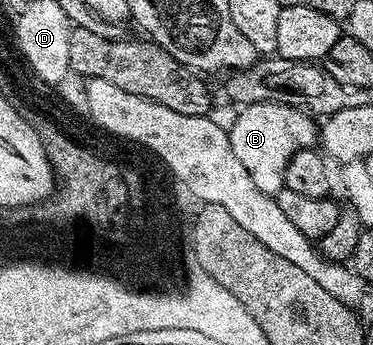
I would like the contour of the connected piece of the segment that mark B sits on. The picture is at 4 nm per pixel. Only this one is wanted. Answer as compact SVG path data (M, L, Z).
M281 102L246 103L228 129L229 143L239 162L246 168L255 186L275 196L284 189L286 166L297 151L312 149L317 140L316 119L306 111Z

